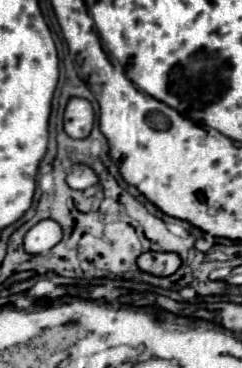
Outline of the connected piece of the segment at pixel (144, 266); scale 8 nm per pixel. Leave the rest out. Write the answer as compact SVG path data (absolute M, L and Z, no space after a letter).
M149 251L137 260L139 268L155 276L171 276L181 266L181 256L175 252Z

